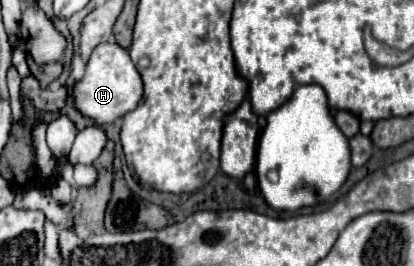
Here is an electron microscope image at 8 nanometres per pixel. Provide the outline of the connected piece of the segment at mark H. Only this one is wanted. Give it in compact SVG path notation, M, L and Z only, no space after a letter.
M114 40L98 44L92 50L84 76L78 82L74 82L70 96L72 96L74 108L84 118L90 118L96 126L112 124L118 118L122 118L126 112L134 110L142 98L142 80L136 66L132 64L128 56L128 50L120 48Z

